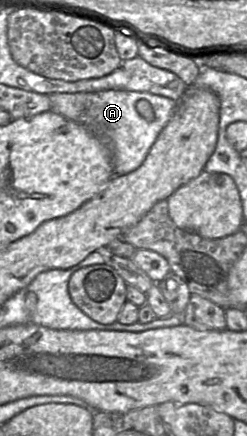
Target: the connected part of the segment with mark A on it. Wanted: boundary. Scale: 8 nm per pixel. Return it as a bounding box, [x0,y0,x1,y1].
[49,90,177,175]

